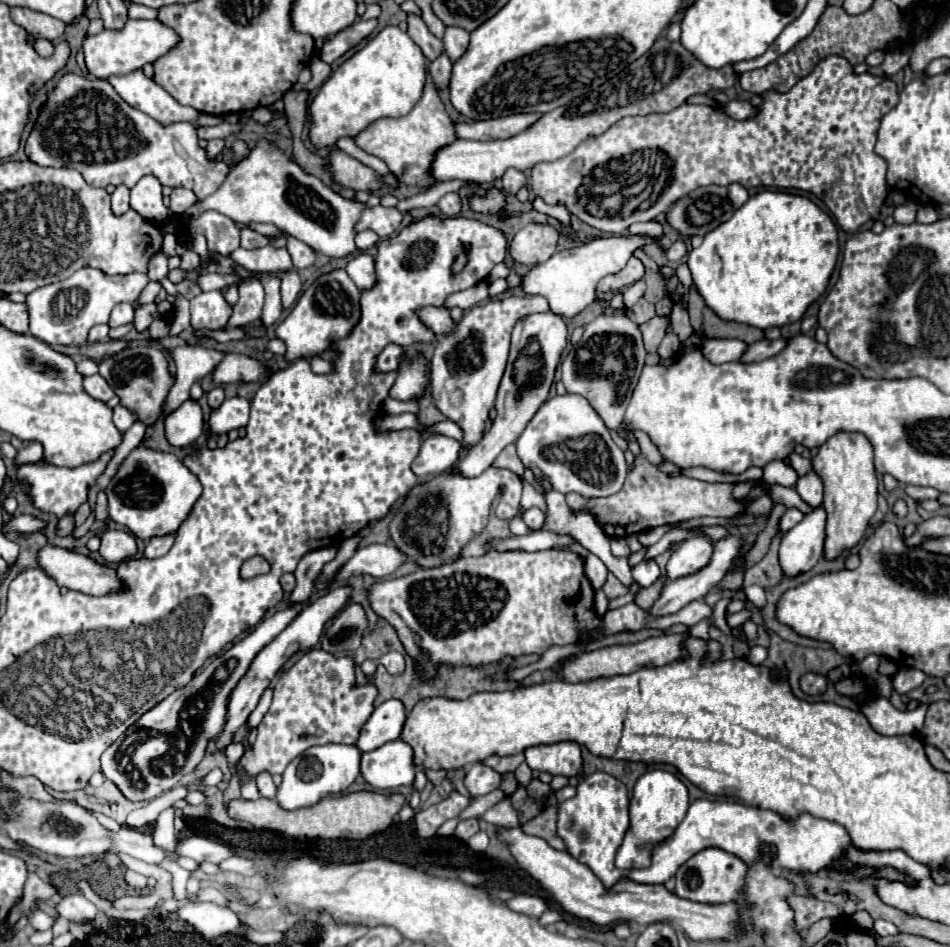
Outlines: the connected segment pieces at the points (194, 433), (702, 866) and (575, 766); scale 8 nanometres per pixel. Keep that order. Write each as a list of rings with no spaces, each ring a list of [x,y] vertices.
[[[188,399],[182,407],[178,407],[172,415],[166,417],[166,437],[174,447],[192,445],[204,429],[202,409],[196,401]]]
[[[706,847],[680,865],[680,869],[676,871],[674,893],[682,899],[698,903],[730,903],[742,891],[744,875],[746,875],[746,863],[742,859],[730,855],[728,851],[722,851],[720,847]]]
[[[572,741],[530,747],[524,751],[524,755],[532,771],[546,771],[552,775],[564,775],[568,779],[584,773],[580,745]]]

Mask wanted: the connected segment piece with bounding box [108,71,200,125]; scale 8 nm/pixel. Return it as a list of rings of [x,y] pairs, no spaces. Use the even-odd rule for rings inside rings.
[[[132,71],[122,77],[110,77],[108,81],[130,107],[144,111],[162,125],[178,121],[194,123],[200,115],[196,109],[180,105],[160,85],[150,81],[142,71]]]

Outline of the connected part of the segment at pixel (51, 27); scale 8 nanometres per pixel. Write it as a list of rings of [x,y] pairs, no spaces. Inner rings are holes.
[[[12,7],[10,17],[14,23],[18,23],[20,27],[24,27],[28,33],[32,33],[36,37],[56,41],[64,35],[66,25],[60,19],[54,19],[46,13],[38,13],[38,11],[24,9],[24,7]]]

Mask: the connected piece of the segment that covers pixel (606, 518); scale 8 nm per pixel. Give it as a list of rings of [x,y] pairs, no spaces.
[[[644,455],[636,457],[634,471],[628,471],[626,483],[620,493],[606,497],[606,499],[584,499],[582,495],[568,493],[566,501],[572,509],[580,509],[588,505],[592,509],[592,517],[598,521],[602,531],[610,537],[626,537],[632,533],[642,533],[646,529],[674,523],[674,521],[688,521],[688,519],[726,519],[736,515],[744,509],[740,501],[732,499],[732,485],[730,483],[704,483],[698,479],[688,479],[682,475],[668,477],[660,473],[658,467],[646,461]]]

